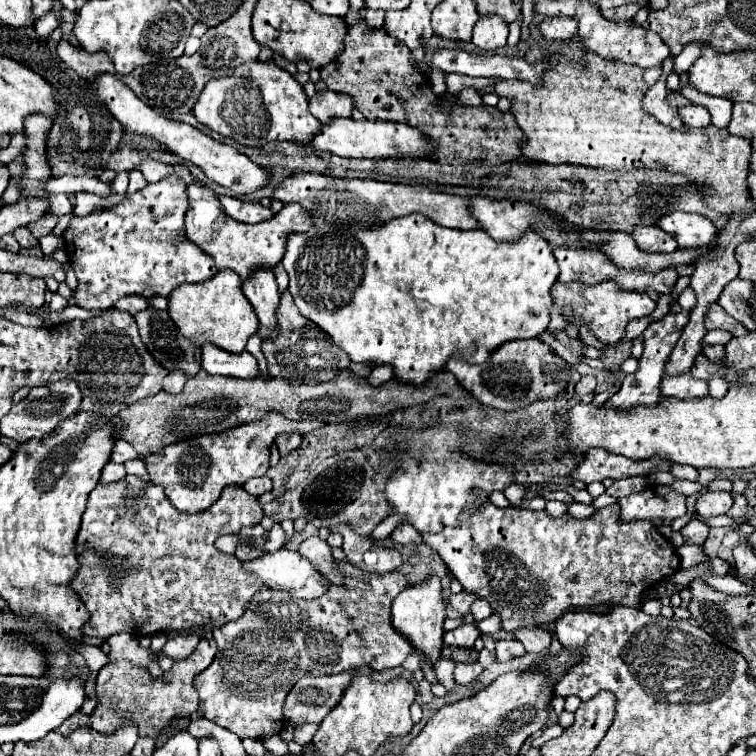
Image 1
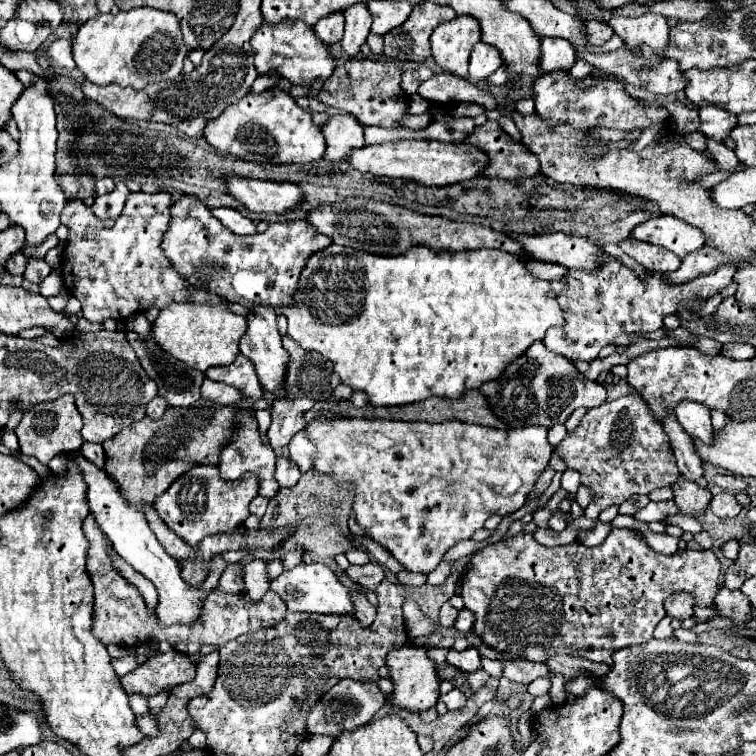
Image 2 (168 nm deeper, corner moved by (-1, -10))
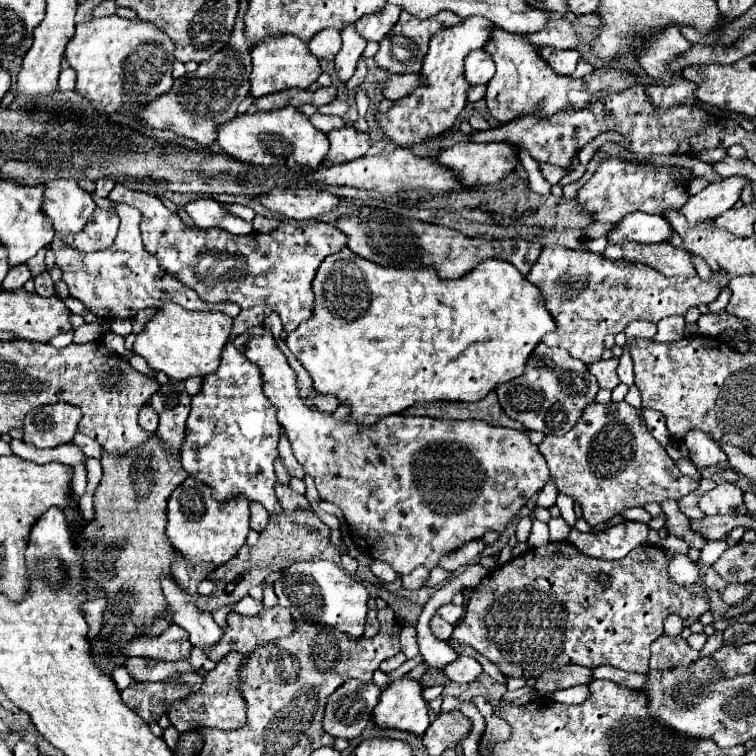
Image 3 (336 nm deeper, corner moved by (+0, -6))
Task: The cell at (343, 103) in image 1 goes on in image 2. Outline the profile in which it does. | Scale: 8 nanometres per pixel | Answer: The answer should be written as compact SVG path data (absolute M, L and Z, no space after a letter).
M350 114L332 116L322 126L322 132L328 144L324 160L330 160L330 162L346 162L354 148L366 146L364 126Z

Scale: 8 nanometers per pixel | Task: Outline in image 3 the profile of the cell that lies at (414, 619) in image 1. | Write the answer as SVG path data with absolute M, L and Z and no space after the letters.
M407 674L393 680L381 694L373 720L381 728L397 728L413 734L423 734L429 720L429 704L423 698L423 686L419 680Z

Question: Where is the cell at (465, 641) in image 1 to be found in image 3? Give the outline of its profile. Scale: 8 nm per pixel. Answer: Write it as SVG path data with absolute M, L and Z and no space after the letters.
M459 656L455 662L447 664L443 668L443 672L449 676L449 680L463 684L463 682L473 682L483 670L481 670L481 664L475 658Z

